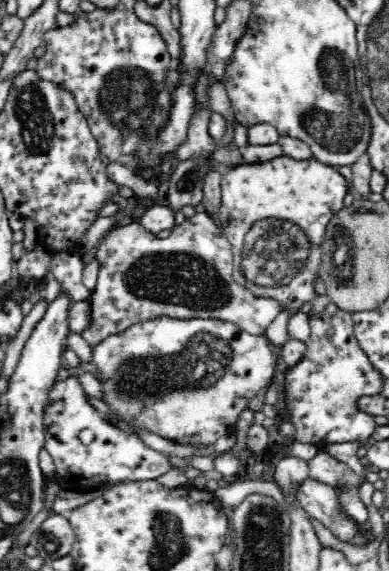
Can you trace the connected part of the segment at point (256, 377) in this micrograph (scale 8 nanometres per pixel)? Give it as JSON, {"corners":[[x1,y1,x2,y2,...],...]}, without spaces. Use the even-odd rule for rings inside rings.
{"corners":[[162,316,157,317,156,320,137,324,125,333,106,337,98,345,93,346,92,349,92,364,96,369,100,369,104,375,104,380,100,381,103,391,103,396,100,399,110,406,112,413,115,415,113,420,107,417,106,420,110,422,114,421,113,424,115,426,121,427,129,434,137,434,136,429,140,427,174,441,174,443,180,443,182,445,186,442,204,444,204,447,211,449,219,437,232,431,232,427,238,421,240,413,244,409,248,409,250,399,256,397,260,391,264,391,268,385,271,385,272,375,274,375,274,369,276,369,276,355,274,355,275,351,272,351,273,347,264,334,250,334,227,321,214,319,204,321,202,318,172,319,168,316]]}

